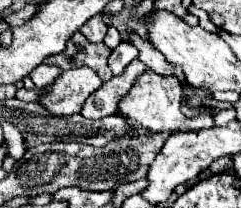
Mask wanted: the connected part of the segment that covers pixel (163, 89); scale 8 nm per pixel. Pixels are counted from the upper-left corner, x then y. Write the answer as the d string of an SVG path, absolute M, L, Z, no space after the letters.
M145 71L141 77L135 79L131 91L119 101L119 113L131 121L137 121L141 127L149 131L201 131L213 127L213 117L199 115L199 117L185 117L181 113L181 83L175 77L163 77L153 71Z

